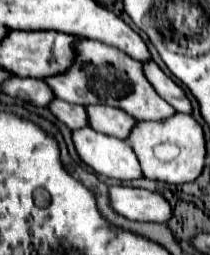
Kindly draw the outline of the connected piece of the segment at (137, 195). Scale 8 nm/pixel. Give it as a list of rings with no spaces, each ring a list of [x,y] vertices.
[[[109,187],[111,209],[131,221],[165,223],[171,217],[169,203],[159,195],[133,187]]]

